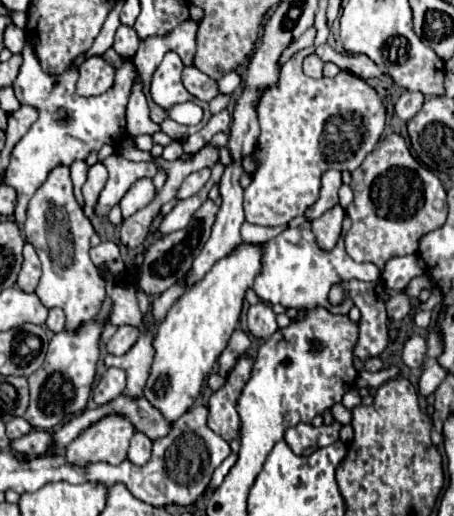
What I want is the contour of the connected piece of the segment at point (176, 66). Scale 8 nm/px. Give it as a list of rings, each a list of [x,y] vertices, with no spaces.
[[[170,51],[166,53],[164,61],[160,63],[160,67],[152,77],[152,87],[150,87],[152,99],[156,105],[160,105],[166,111],[170,111],[178,103],[186,103],[194,99],[194,95],[190,95],[182,83],[182,71],[184,65],[180,57]]]

